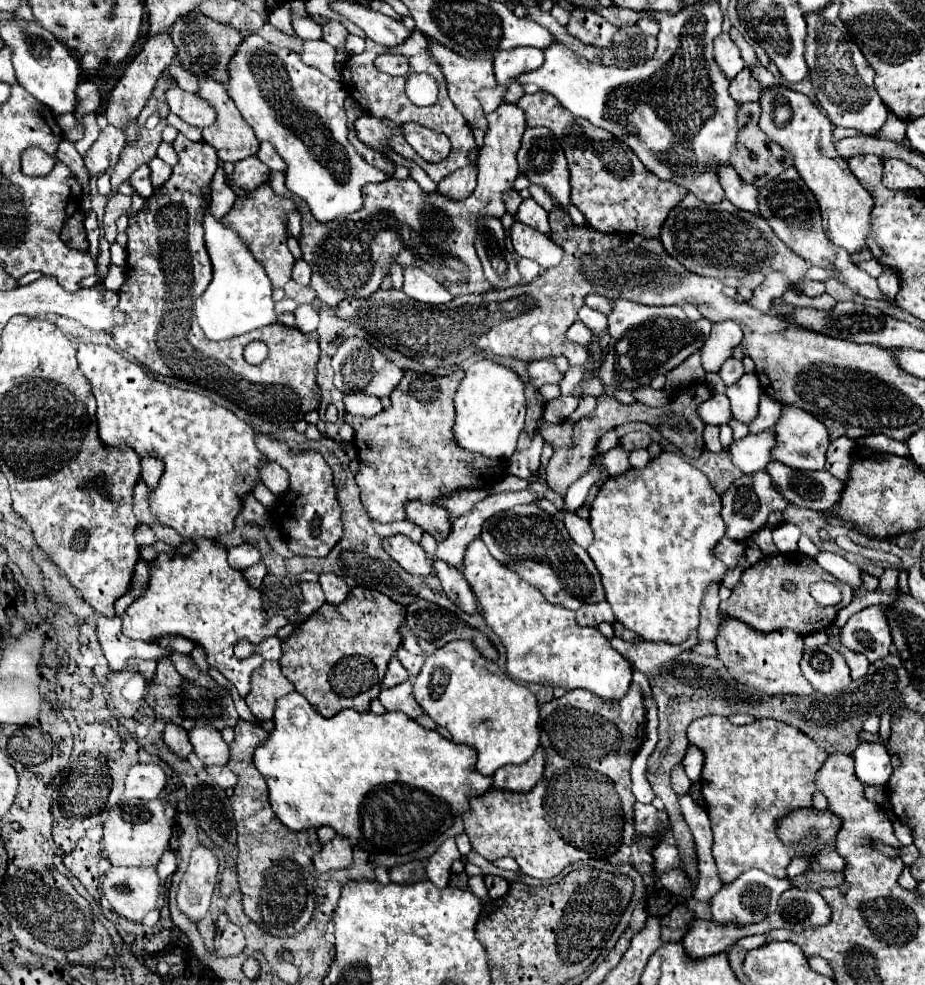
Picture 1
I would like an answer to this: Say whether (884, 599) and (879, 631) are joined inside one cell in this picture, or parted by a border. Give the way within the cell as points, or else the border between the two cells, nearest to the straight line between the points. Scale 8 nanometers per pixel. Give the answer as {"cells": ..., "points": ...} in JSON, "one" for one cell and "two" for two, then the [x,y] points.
{"cells":"two","points":[[840,628],[844,627],[848,619],[858,613],[858,611],[872,605],[883,607]]}

